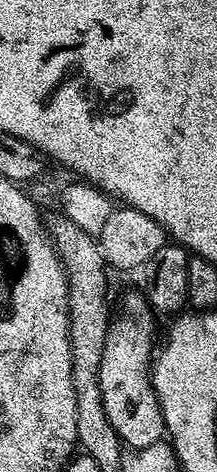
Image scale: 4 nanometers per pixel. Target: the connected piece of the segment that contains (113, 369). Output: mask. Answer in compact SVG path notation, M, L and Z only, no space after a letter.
M140 291L127 293L121 300L121 313L112 317L107 346L103 346L103 363L99 365L103 408L107 410L107 418L111 426L115 426L122 445L133 450L158 444L166 435L165 419L151 375L151 365L155 360L153 319L155 313L144 295Z

